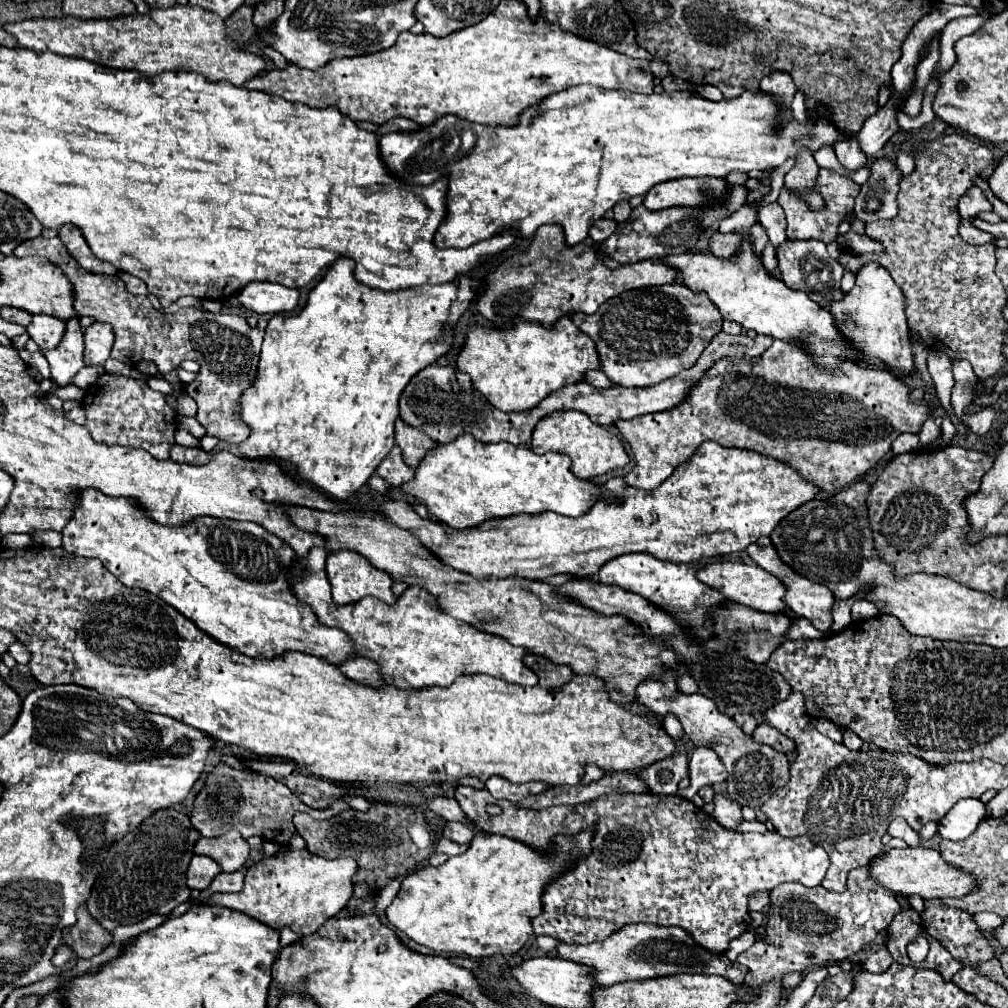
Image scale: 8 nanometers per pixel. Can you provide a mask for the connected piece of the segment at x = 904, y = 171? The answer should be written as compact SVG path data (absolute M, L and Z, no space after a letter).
M902 152L898 154L896 158L896 164L903 177L907 176L907 174L910 174L915 168L912 156L906 155Z

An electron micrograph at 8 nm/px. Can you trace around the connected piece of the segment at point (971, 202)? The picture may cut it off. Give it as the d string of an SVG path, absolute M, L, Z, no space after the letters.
M977 186L969 188L969 192L965 192L965 196L961 196L961 200L959 200L959 214L961 214L961 218L973 220L975 214L983 212L983 210L993 210L991 202L985 198L981 188L977 188Z

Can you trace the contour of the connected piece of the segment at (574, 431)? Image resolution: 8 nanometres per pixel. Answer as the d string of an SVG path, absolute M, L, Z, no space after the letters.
M569 410L569 412L555 412L553 416L547 416L545 420L539 420L533 432L533 442L531 450L535 454L545 454L545 452L559 452L567 454L573 462L573 474L583 480L591 480L595 476L603 476L607 472L619 470L629 464L629 456L623 448L623 442L617 434L605 430L599 424L593 424L589 416Z

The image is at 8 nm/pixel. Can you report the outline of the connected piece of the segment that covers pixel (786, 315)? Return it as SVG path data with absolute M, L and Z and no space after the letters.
M769 168L769 172L763 172L763 176L759 178L761 186L749 190L745 204L737 212L727 216L719 226L721 232L733 232L741 236L741 246L735 256L719 258L719 256L703 254L703 252L699 254L685 252L677 256L665 256L661 258L661 262L675 268L683 284L691 292L707 294L707 298L713 302L713 306L721 312L725 320L737 322L741 328L755 330L757 334L767 334L767 336L787 340L787 342L799 342L805 346L805 350L811 354L813 360L817 360L825 368L837 368L841 360L849 360L849 356L847 356L847 344L839 336L835 328L835 320L829 314L829 310L817 306L809 296L805 296L805 292L791 290L779 278L771 276L753 252L749 228L759 222L757 212L759 212L763 198L771 192L773 172L775 168Z

